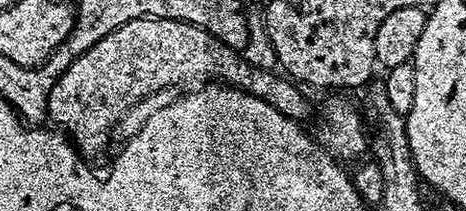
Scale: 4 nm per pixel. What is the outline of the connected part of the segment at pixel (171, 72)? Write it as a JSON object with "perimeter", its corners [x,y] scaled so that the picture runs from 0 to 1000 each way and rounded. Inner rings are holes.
{"perimeter":[[[307,76],[253,123],[253,142],[227,161],[227,180],[219,180],[208,209],[193,218],[193,237],[165,265],[163,289],[127,360],[107,427],[101,564],[114,569],[109,583],[122,611],[144,630],[167,687],[174,725],[187,730],[195,701],[212,692],[215,659],[255,578],[258,545],[281,493],[296,488],[307,455],[343,436],[367,398],[418,403],[423,389],[470,389],[491,417],[517,417],[539,455],[562,464],[571,502],[588,502],[588,521],[637,578],[655,578],[652,569],[665,564],[667,550],[672,564],[674,550],[674,493],[670,512],[667,483],[661,479],[663,441],[616,355],[592,332],[554,327],[509,232],[485,218],[440,133],[427,133],[421,114],[403,114],[395,95],[358,95],[345,76]]]}

